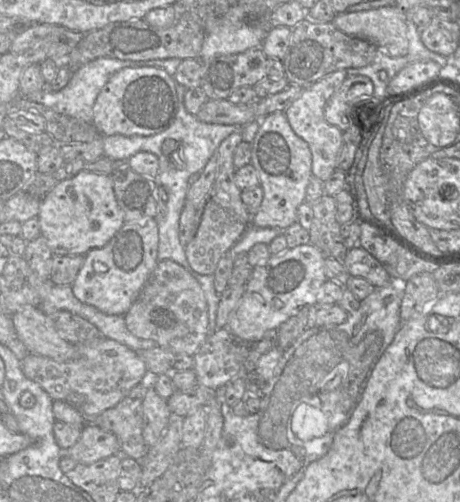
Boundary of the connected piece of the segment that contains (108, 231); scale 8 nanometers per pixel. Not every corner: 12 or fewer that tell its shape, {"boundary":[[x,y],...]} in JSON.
{"boundary":[[82,171],[40,199],[54,255],[85,255],[125,224],[111,175]]}

